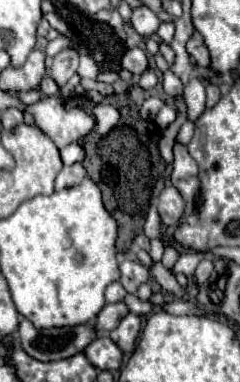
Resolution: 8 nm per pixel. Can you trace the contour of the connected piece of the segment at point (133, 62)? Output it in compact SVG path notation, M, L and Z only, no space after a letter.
M134 47L134 49L124 53L120 65L122 65L122 69L128 69L134 77L138 77L138 75L142 75L146 71L148 59L146 59L146 53L140 47Z

